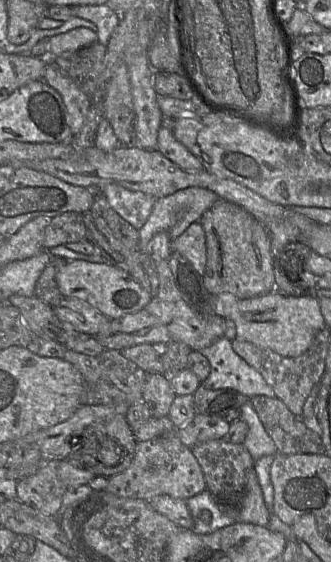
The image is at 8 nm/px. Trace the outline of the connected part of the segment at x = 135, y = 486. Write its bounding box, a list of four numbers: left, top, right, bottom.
[105,433,206,501]

